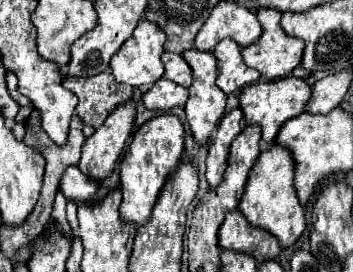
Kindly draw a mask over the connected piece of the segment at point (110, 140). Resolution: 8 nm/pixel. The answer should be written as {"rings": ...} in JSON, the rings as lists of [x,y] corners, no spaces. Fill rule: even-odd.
{"rings":[[[126,101],[90,135],[82,147],[82,157],[78,161],[80,171],[98,183],[102,183],[114,169],[118,157],[122,155],[136,117],[136,105]]]}

